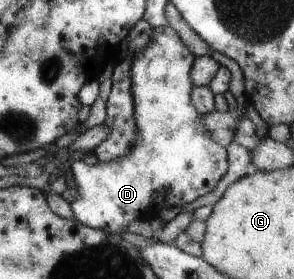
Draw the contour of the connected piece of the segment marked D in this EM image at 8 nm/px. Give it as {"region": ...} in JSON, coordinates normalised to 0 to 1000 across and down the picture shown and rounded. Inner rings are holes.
{"region":[[[571,90],[520,100],[497,165],[456,197],[446,229],[446,333],[469,487],[432,556],[323,595],[299,591],[282,573],[245,581],[245,624],[265,677],[231,695],[231,713],[245,781],[272,803],[415,842],[452,789],[510,789],[537,778],[558,746],[653,731],[670,710],[721,688],[769,624],[779,599],[772,538],[721,502],[718,477],[687,444],[684,409],[650,362],[650,323],[663,312],[650,283],[650,244],[663,208],[602,115]]]}

